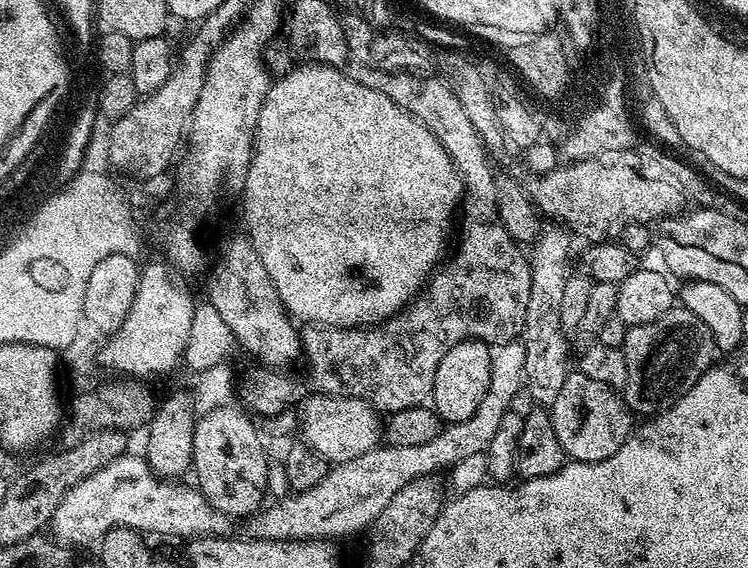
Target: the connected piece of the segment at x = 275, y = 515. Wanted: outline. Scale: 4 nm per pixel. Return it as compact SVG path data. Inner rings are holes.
M523 343L497 344L491 349L491 354L490 386L486 390L486 398L482 398L478 410L474 410L470 418L441 427L436 437L422 445L377 446L366 454L358 454L358 458L331 465L326 478L322 478L318 486L288 494L285 500L269 503L263 511L253 515L247 521L252 531L249 533L253 537L270 540L327 540L348 536L351 532L364 532L386 509L390 498L414 478L443 473L443 468L444 471L451 469L453 464L462 462L462 458L470 458L470 454L487 453L490 438L494 438L502 418L513 407L512 399L522 392L526 384L526 349Z

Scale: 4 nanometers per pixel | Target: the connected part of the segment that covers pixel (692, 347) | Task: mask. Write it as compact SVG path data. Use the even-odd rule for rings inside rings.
M695 318L680 320L673 332L664 332L656 340L656 352L640 368L640 373L629 375L626 403L633 413L656 414L662 406L671 406L695 386L718 360L718 349L710 326ZM664 404L664 405L660 405Z

